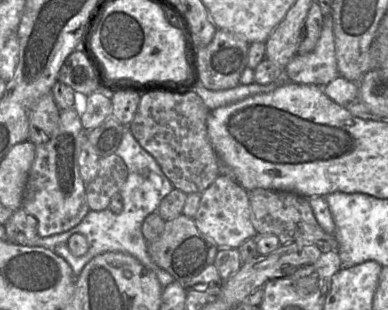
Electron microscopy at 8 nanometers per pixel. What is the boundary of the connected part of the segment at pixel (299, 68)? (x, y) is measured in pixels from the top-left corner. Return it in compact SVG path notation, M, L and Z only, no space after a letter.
M324 16L319 40L313 51L296 54L286 65L283 77L297 84L324 87L339 76L332 16Z

